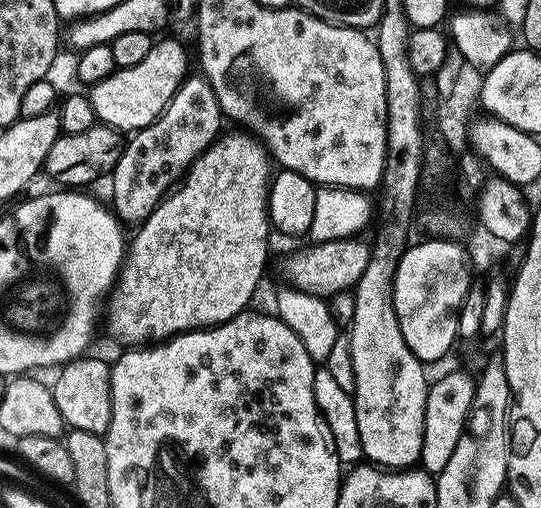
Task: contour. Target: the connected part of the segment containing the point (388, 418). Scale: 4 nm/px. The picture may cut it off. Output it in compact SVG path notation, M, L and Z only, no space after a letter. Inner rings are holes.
M378 218L375 227L377 233L370 244L367 267L363 275L353 287L355 301L351 331L348 332L350 357L354 371L354 389L352 392L355 420L358 424L359 439L362 443L364 456L372 464L388 469L413 467L420 462L423 447L423 415L429 394L430 382L425 377L424 364L411 351L403 339L399 327L397 312L394 309L393 285L398 265L410 244L411 227L406 223L393 223Z

